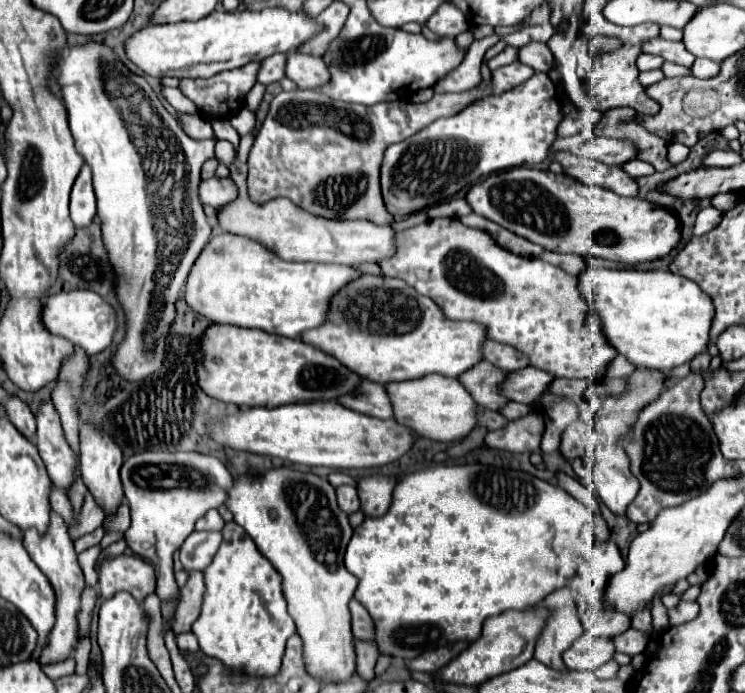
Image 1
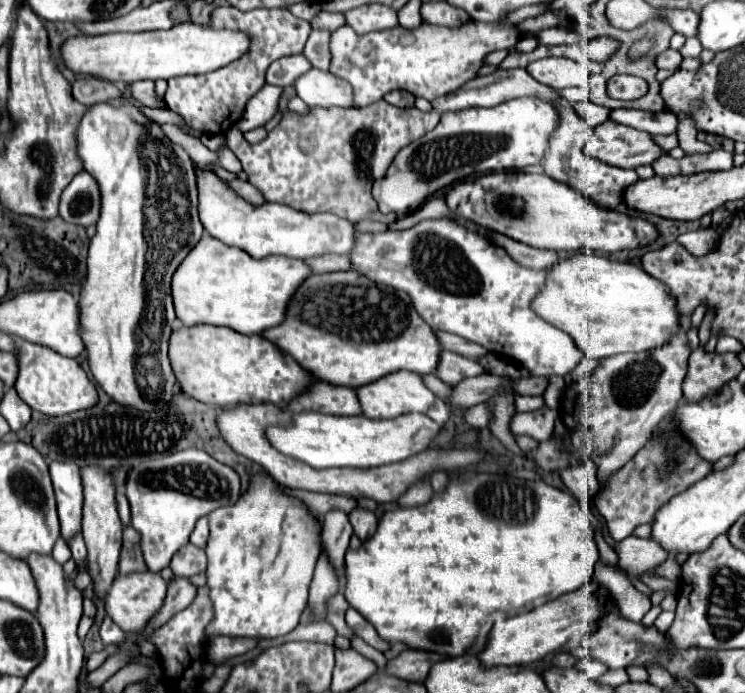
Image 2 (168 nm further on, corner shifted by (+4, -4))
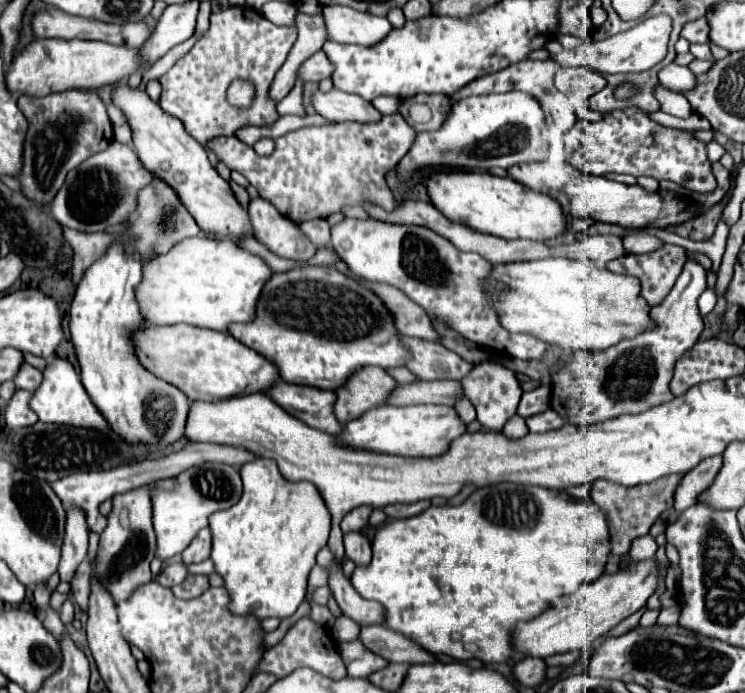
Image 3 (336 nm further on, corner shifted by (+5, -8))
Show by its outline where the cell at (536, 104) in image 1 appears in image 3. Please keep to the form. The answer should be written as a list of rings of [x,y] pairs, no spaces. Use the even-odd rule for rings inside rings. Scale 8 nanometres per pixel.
[[[512,90],[504,94],[468,96],[454,104],[450,116],[436,132],[422,132],[416,136],[414,146],[400,160],[398,172],[402,182],[418,168],[448,168],[484,172],[486,168],[510,168],[522,162],[542,162],[548,156],[548,144],[542,138],[544,112],[536,98],[530,94]]]

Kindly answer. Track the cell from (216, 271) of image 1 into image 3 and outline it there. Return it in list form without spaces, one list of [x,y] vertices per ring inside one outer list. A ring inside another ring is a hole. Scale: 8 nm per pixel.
[[[196,236],[184,238],[166,254],[142,260],[142,282],[134,292],[146,324],[190,324],[226,332],[230,322],[254,318],[254,300],[270,272],[262,258],[252,256],[230,240]]]

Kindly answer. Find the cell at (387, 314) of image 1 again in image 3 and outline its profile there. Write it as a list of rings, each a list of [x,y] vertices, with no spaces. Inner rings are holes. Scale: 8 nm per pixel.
[[[300,266],[272,274],[258,296],[254,320],[230,324],[228,334],[258,354],[264,354],[264,358],[276,366],[282,380],[322,390],[336,390],[362,366],[404,366],[408,358],[400,344],[400,332],[396,330],[386,306],[382,306],[382,300],[330,266]]]

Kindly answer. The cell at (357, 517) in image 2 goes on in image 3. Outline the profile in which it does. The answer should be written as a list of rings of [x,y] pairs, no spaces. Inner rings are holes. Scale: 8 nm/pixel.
[[[350,532],[344,536],[344,548],[346,556],[356,564],[356,566],[366,566],[372,558],[372,548],[370,540],[362,536],[360,532]]]

